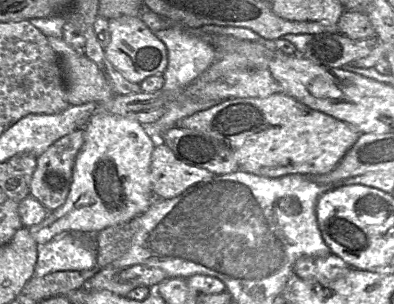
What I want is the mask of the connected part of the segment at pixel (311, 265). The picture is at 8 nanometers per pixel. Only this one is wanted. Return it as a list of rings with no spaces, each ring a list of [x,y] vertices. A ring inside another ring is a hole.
[[[330,253],[322,257],[302,256],[294,263],[293,271],[303,280],[329,285],[351,268],[342,258]]]

